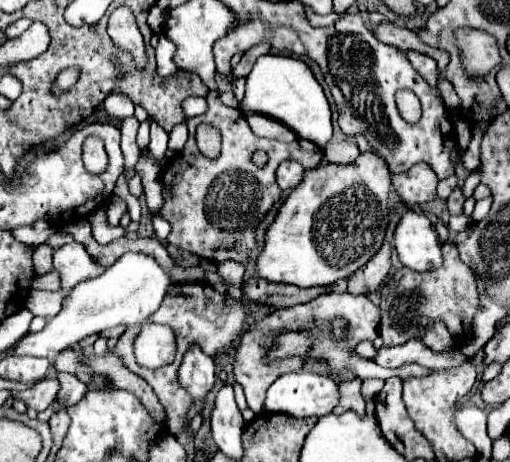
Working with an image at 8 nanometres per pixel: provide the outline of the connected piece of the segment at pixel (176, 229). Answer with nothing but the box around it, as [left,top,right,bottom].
[156,92,324,264]

